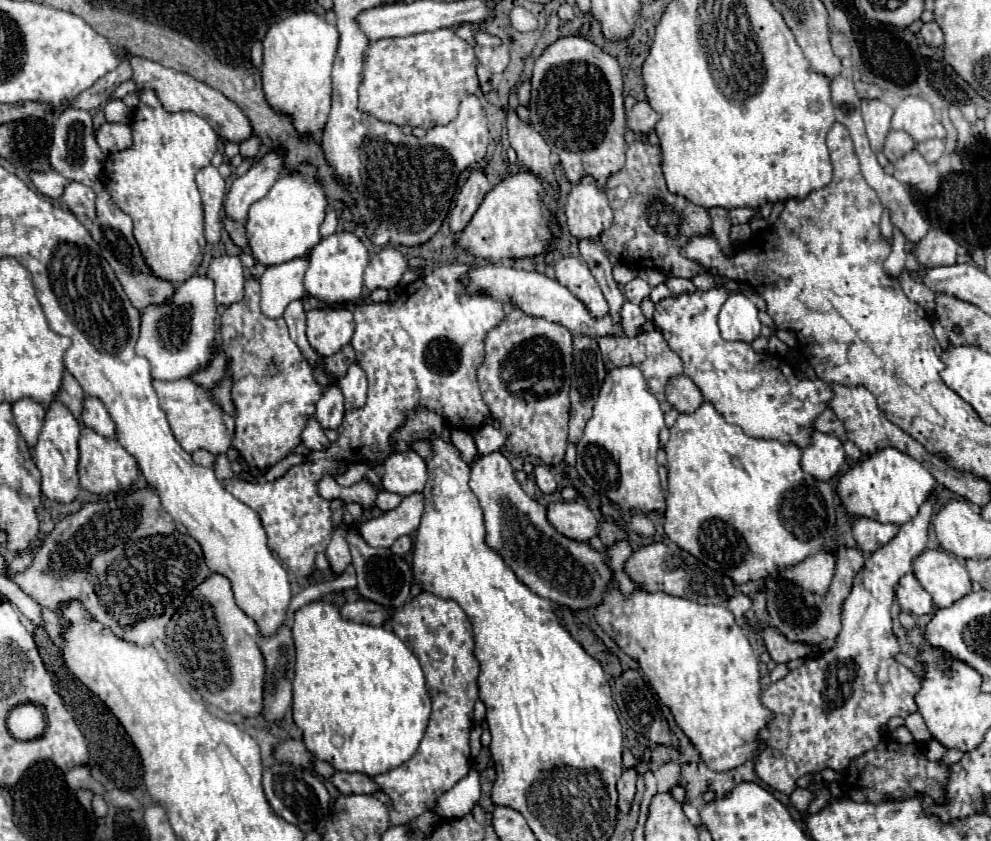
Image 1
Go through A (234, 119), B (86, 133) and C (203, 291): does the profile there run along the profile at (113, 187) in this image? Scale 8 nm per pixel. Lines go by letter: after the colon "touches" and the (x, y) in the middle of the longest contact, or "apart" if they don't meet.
A: touches (183, 111)
B: touches (104, 164)
C: touches (185, 279)

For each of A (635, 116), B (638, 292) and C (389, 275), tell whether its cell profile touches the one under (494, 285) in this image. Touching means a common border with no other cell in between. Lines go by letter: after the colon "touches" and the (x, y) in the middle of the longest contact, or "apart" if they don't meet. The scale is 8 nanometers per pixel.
A: apart
B: touches (632, 302)
C: apart

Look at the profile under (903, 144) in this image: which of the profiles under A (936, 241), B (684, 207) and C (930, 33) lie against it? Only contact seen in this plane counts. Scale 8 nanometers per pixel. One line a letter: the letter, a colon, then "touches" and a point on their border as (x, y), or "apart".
A: apart
B: apart
C: apart

